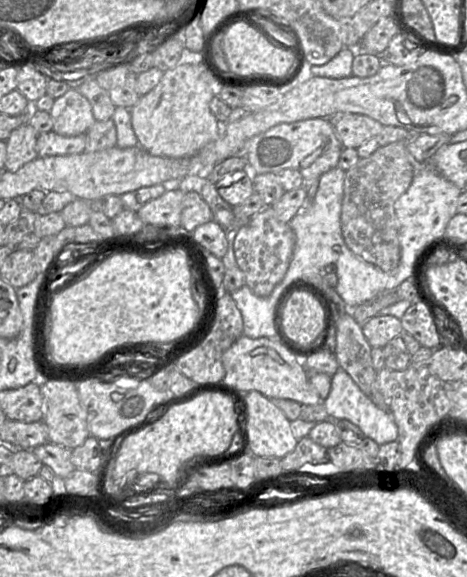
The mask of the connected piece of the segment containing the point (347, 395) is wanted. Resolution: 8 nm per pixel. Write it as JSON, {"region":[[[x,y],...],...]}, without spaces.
{"region":[[[340,367],[331,377],[330,393],[323,404],[331,420],[350,421],[363,432],[365,437],[372,439],[379,446],[398,440],[398,428],[391,412],[378,408]]]}

